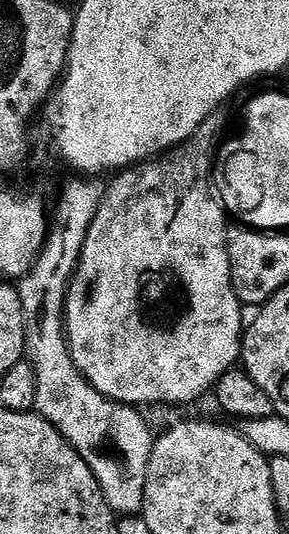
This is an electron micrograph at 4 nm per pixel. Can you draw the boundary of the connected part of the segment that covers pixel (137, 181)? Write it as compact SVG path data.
M218 111L210 115L203 124L199 132L190 137L189 140L184 141L181 145L175 146L169 152L160 154L155 157L150 157L147 161L140 161L138 165L130 165L128 169L122 169L112 178L114 179L110 185L104 190L101 198L101 206L95 215L95 219L91 223L91 227L87 231L87 239L83 243L81 251L81 258L77 261L77 270L73 275L73 280L69 282L69 295L65 299L65 341L69 345L69 354L75 363L75 367L87 379L87 383L91 383L91 387L95 387L95 391L99 391L99 395L103 395L107 399L117 401L121 405L132 405L134 407L146 407L145 405L189 405L192 401L197 401L205 392L212 390L218 379L226 373L229 369L234 368L241 360L241 338L243 336L243 321L241 325L241 312L243 306L239 298L235 295L235 287L231 279L231 263L229 262L229 233L225 229L225 219L227 220L227 213L222 206L222 203L215 196L214 182L211 180L211 174L214 172L214 158L209 157L209 148L212 147L213 141L209 136L212 133L221 133L225 129L224 112Z

